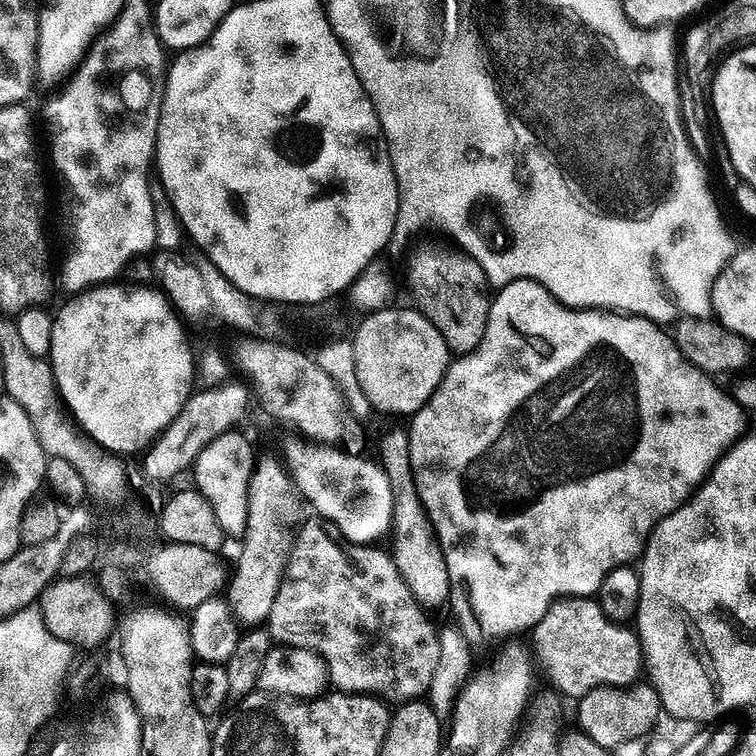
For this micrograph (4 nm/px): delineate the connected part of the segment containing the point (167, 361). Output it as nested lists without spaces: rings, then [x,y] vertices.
[[[109,282],[86,288],[83,292],[75,293],[71,298],[68,298],[68,301],[60,309],[55,309],[52,318],[52,333],[50,334],[50,350],[46,359],[52,366],[56,388],[60,392],[65,409],[70,413],[72,419],[84,429],[88,437],[98,441],[101,446],[113,454],[125,454],[124,452],[140,454],[155,441],[166,426],[170,426],[170,422],[174,422],[174,418],[180,413],[189,396],[192,395],[197,361],[194,359],[191,346],[188,345],[188,336],[184,333],[183,326],[185,327],[185,325],[182,323],[181,317],[159,287],[139,288],[136,284],[120,283]]]

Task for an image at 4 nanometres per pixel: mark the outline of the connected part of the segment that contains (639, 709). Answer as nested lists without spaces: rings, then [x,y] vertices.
[[[637,682],[623,688],[603,684],[579,697],[576,718],[580,722],[579,731],[600,748],[616,748],[627,740],[647,737],[662,717],[660,699],[656,689],[648,682]]]

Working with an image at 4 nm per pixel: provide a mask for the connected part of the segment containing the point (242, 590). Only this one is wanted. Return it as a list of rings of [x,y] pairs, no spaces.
[[[264,456],[261,460],[259,457],[248,483],[248,529],[242,537],[244,545],[236,560],[236,572],[234,568],[226,585],[228,608],[240,626],[260,626],[267,621],[292,549],[294,532],[288,529],[288,523],[296,516],[298,496],[287,467],[277,457],[276,460],[272,456]]]

